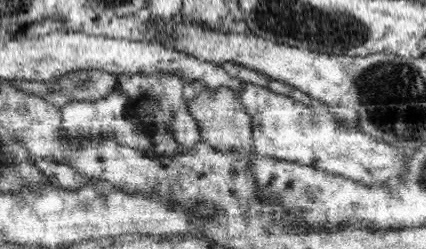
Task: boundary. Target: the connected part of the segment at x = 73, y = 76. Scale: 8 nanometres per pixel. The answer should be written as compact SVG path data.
M76 70L68 72L58 80L52 80L48 85L49 93L43 97L52 102L54 94L62 94L69 102L80 100L100 100L118 88L117 76L109 75L100 70Z

